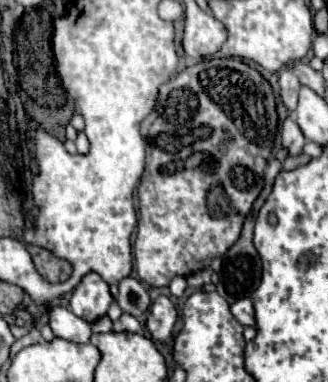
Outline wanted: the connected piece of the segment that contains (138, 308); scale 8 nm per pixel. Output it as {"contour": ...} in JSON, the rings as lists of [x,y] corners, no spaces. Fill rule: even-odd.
{"contour":[[[132,276],[120,280],[116,302],[122,308],[122,312],[132,314],[132,316],[142,316],[150,308],[150,296],[146,288],[140,284],[140,280]]]}

